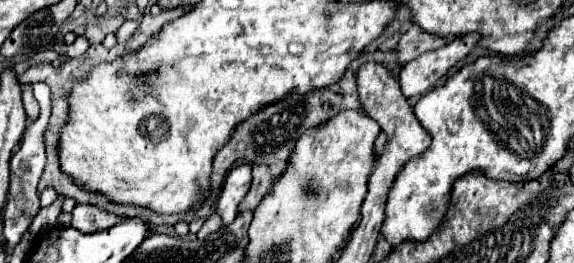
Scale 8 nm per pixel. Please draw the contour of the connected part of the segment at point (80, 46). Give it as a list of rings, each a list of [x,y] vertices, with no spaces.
[[[77,37],[75,43],[71,43],[71,45],[65,45],[65,43],[55,43],[55,45],[53,45],[53,49],[55,49],[57,53],[65,55],[67,59],[75,59],[75,57],[83,55],[83,53],[87,51],[87,47],[89,47],[89,43],[87,43],[85,37]]]

